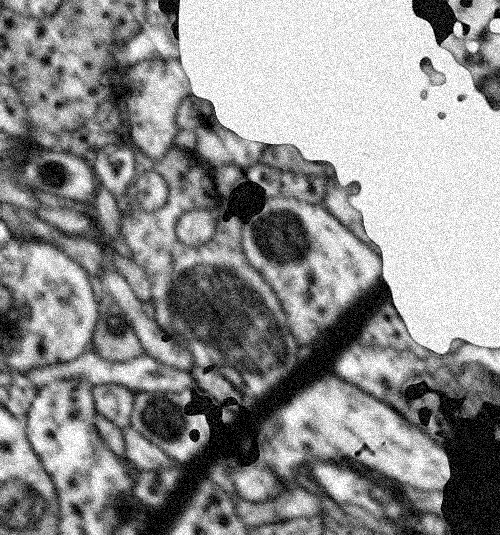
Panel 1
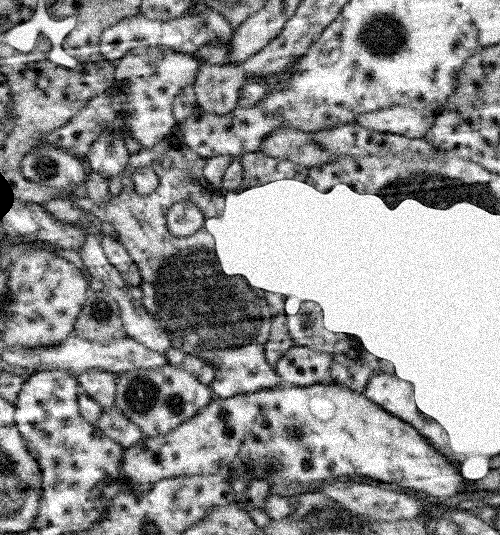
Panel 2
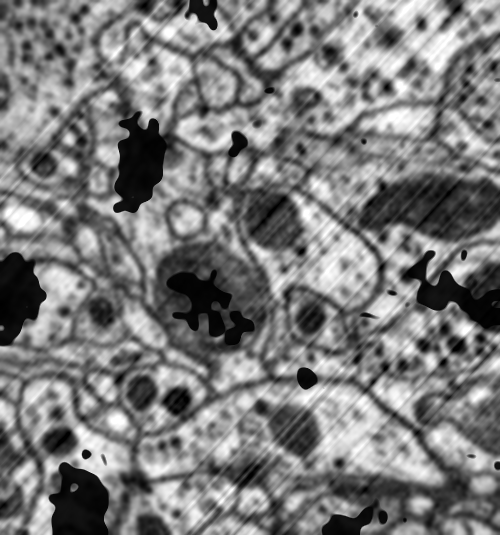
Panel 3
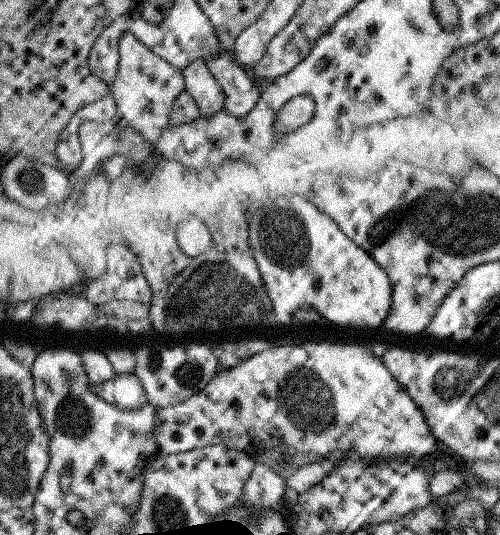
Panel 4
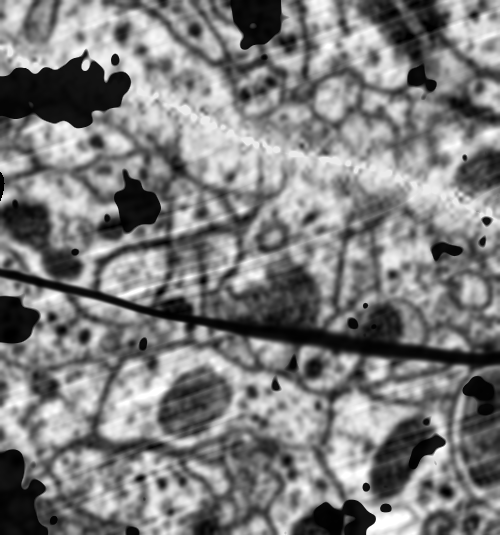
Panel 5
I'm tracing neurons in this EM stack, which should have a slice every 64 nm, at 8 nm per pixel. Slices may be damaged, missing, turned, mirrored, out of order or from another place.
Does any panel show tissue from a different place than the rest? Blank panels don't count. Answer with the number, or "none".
none

